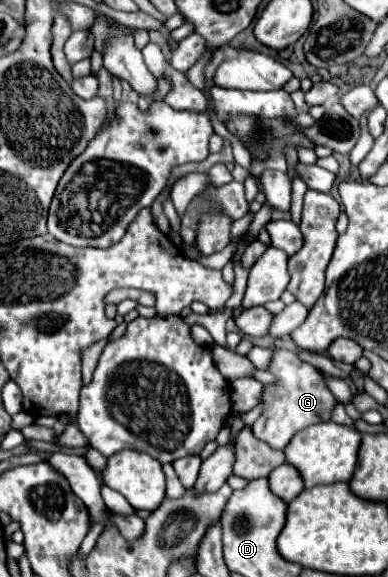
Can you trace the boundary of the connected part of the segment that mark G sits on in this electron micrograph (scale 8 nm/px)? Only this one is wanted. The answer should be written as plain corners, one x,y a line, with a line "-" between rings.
275,351
269,371
279,379
279,383
265,387
265,393
263,393
265,411
251,425
251,431
257,439
265,441
273,449
285,449
297,431
331,419
335,397
327,389
321,371
309,365
307,361
299,359
299,355
291,351

